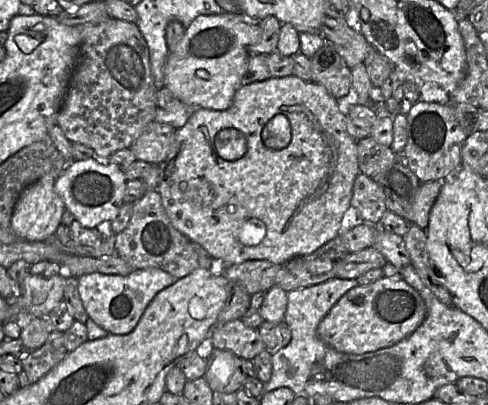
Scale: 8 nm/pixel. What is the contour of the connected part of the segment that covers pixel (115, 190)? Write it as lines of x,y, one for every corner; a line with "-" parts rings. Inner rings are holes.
107,160
71,161
55,178
54,188
65,208
86,228
97,228
103,221
113,220
124,204
126,182
124,172

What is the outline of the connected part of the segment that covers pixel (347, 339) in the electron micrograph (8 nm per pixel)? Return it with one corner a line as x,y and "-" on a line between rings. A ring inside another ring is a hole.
383,277
345,293
319,323
317,333
324,343
339,352
365,354
405,339
423,323
426,315
425,301
417,290
404,280

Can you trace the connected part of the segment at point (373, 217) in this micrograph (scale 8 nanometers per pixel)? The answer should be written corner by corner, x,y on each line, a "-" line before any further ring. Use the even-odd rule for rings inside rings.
364,174
357,175
354,180
350,205
365,223
375,225
379,225
387,211
381,187

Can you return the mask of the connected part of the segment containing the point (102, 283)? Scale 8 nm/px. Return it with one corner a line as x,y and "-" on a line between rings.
139,268
128,275
93,272
81,275
77,280
78,292
89,319
108,334
125,335
134,330
156,294
177,279
159,269

